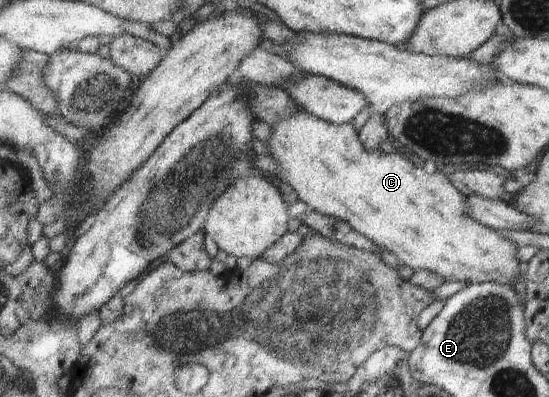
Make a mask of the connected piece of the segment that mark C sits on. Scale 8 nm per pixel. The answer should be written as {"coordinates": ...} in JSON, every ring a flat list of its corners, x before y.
{"coordinates":[[301,109,284,119,284,121,278,121,271,125,272,136,267,140,268,147,270,147,269,157,274,157,274,161,278,161,278,173,275,177,278,177,280,181,291,186,297,194,297,197,302,202,305,202,311,210,315,210,317,213,322,214,327,217,338,217,342,221,346,221,351,227,354,227,355,231,362,233,362,235,367,236,368,239,374,241,380,248,395,255,401,265,410,267,410,269,416,271,418,269,426,270,429,273,439,276,442,281,449,282,463,282,467,283,468,286,476,285,480,283,500,283,506,285,506,287,514,287,515,281,525,274,522,270,522,263,518,261,518,245,515,242,504,238,499,235,498,232,485,224,482,224,480,220,474,219,470,215,470,199,465,195,462,195,452,183,451,179,448,179,446,175,442,173,427,173,427,170,423,167,416,167,413,165,409,159,400,153,383,153,382,151,370,151,361,143,359,133,354,129,353,123,344,123,344,125,334,125,330,121,324,121,312,113,306,112]]}

